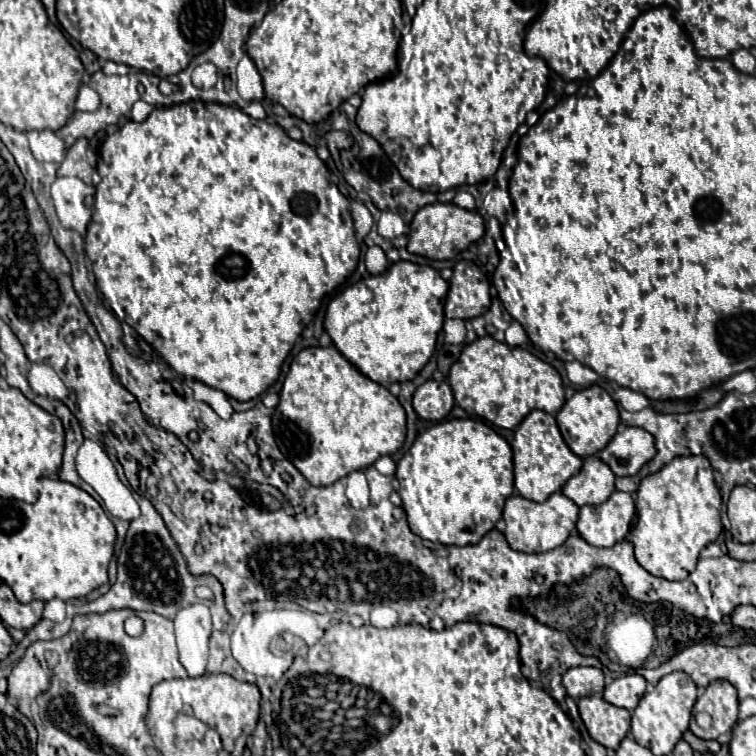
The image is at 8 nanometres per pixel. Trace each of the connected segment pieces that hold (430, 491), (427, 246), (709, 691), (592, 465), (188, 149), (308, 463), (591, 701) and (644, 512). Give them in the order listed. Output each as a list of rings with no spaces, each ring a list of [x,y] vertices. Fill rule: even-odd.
[[[445,420],[421,432],[415,444],[405,452],[395,472],[401,488],[403,510],[407,512],[409,528],[423,540],[445,546],[477,544],[501,520],[505,500],[513,494],[513,450],[491,426],[481,420]]]
[[[429,204],[419,210],[409,226],[407,250],[431,260],[451,260],[455,254],[477,242],[485,234],[485,222],[477,212],[463,210],[455,204]]]
[[[711,682],[705,692],[697,698],[693,706],[693,716],[699,712],[707,712],[713,718],[711,728],[703,730],[691,720],[691,732],[703,740],[717,740],[717,736],[729,732],[737,722],[737,690],[729,682]]]
[[[585,458],[579,474],[575,474],[565,486],[563,494],[571,498],[577,506],[597,506],[603,504],[615,490],[615,474],[599,458]]]
[[[191,100],[185,104],[155,108],[145,122],[129,120],[117,132],[109,134],[99,152],[97,172],[101,182],[97,184],[93,218],[87,226],[85,252],[93,262],[97,288],[115,316],[143,336],[143,340],[149,342],[179,376],[199,380],[235,400],[261,396],[279,378],[283,360],[303,328],[313,320],[323,296],[339,288],[355,272],[359,262],[361,248],[355,238],[349,200],[331,182],[325,162],[309,144],[291,140],[277,124],[255,120],[235,106]]]
[[[335,346],[301,350],[289,366],[279,396],[281,402],[277,410],[289,422],[273,422],[277,446],[313,486],[329,486],[353,470],[369,468],[377,458],[397,452],[405,442],[405,410],[399,400],[385,386],[371,382],[365,374],[351,366],[351,362],[347,362]]]
[[[593,694],[577,700],[579,714],[591,734],[591,738],[605,748],[617,750],[631,726],[631,714],[625,708],[617,708]]]
[[[687,456],[687,458],[673,458],[667,466],[663,466],[657,474],[651,474],[647,478],[643,478],[639,490],[637,490],[637,520],[635,520],[635,526],[631,528],[631,542],[635,546],[635,558],[637,562],[653,576],[661,576],[665,580],[685,580],[693,570],[695,570],[695,564],[697,564],[697,558],[699,558],[699,552],[709,544],[709,542],[715,542],[717,536],[721,534],[721,494],[719,494],[719,488],[713,480],[713,468],[709,464],[709,460],[705,456]]]

